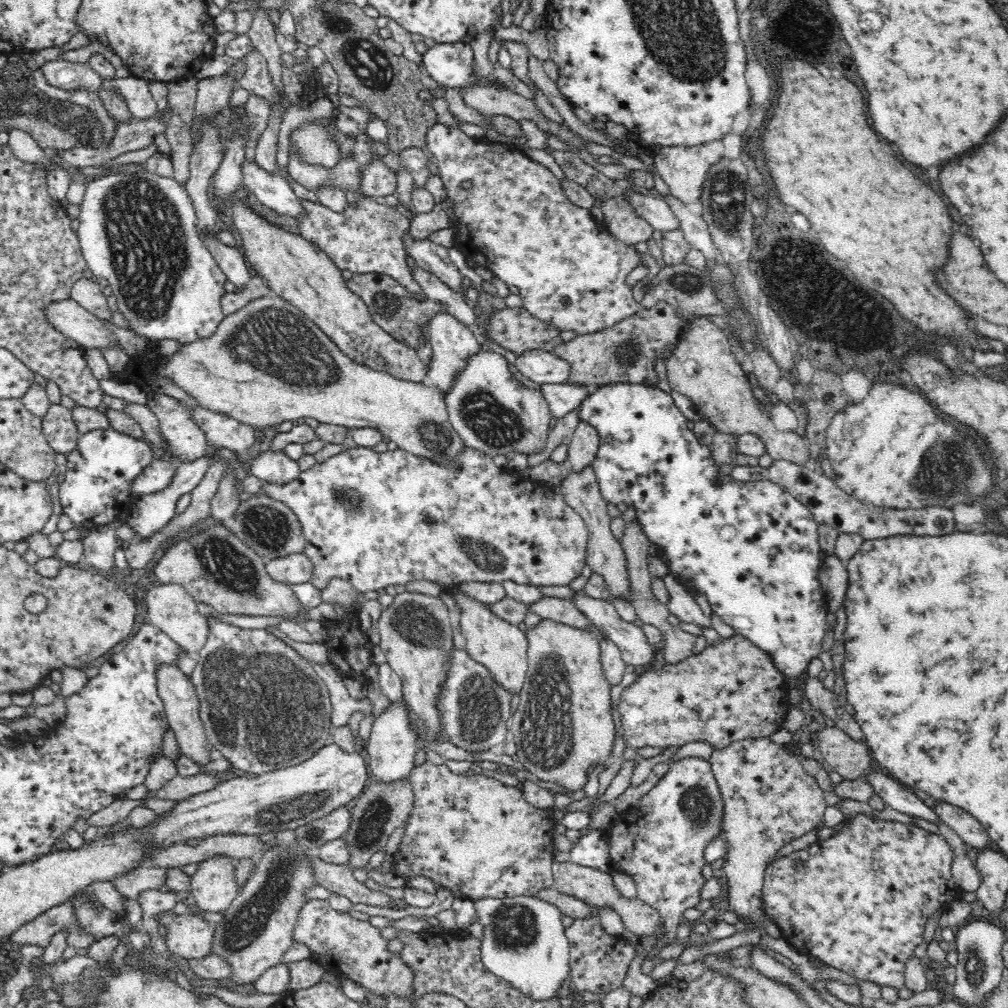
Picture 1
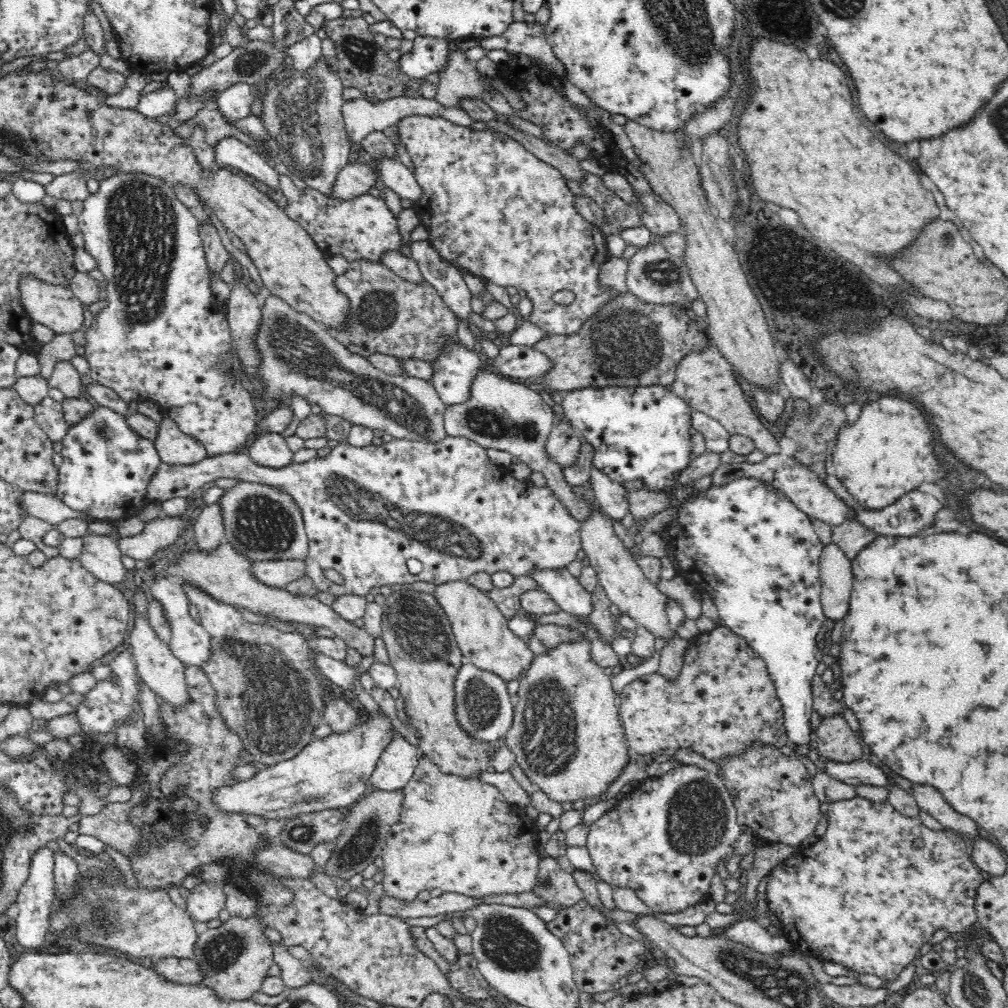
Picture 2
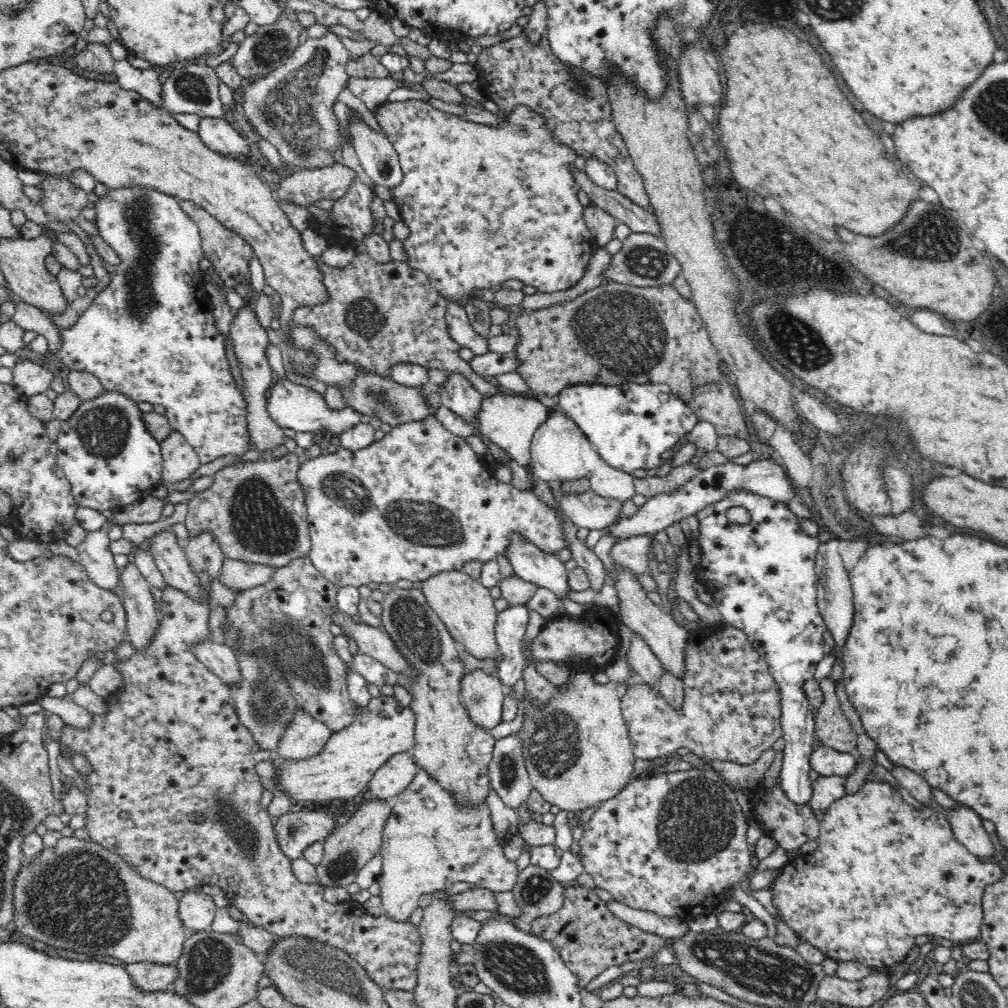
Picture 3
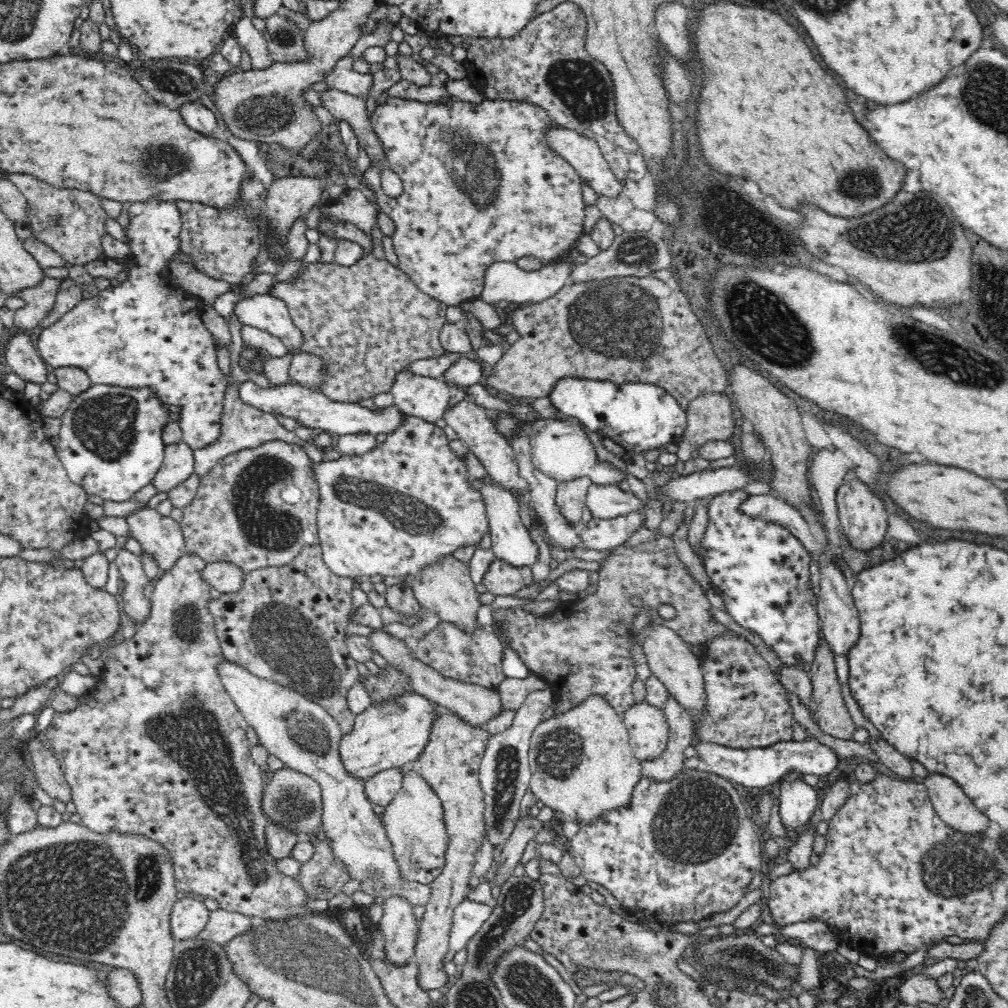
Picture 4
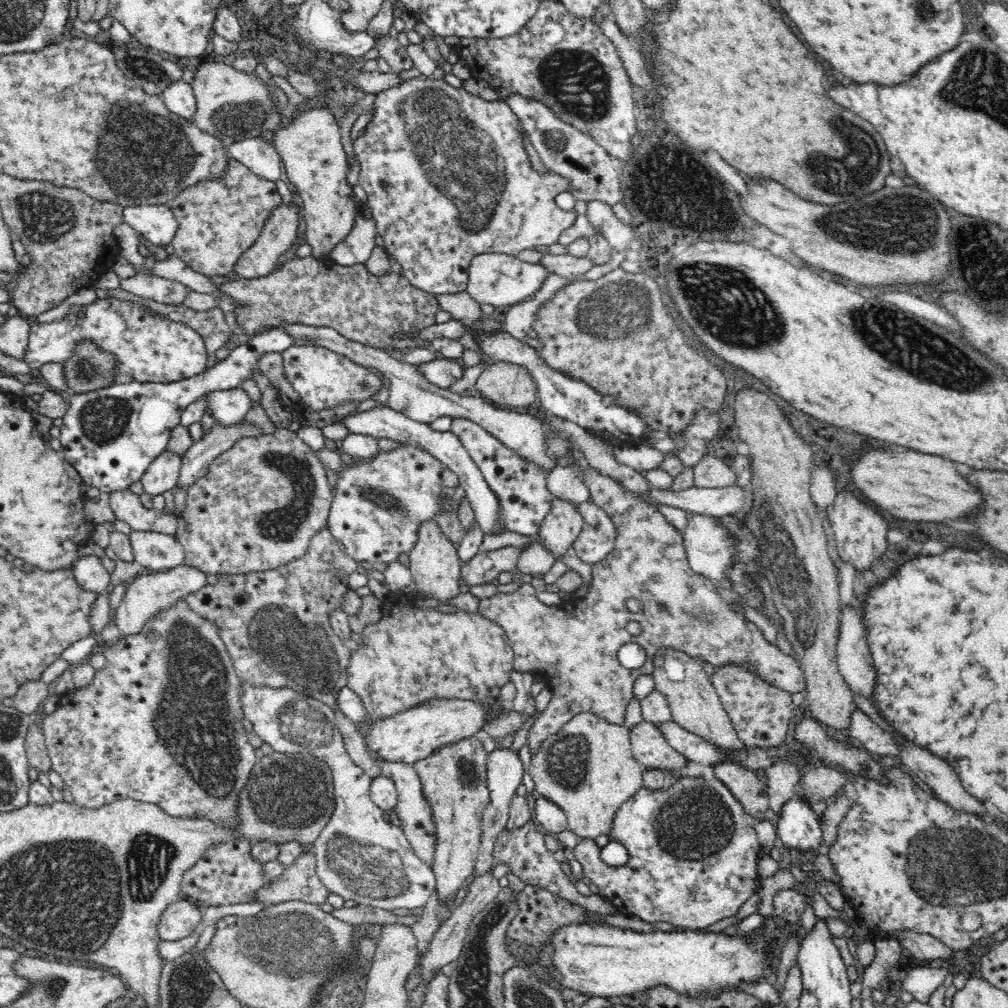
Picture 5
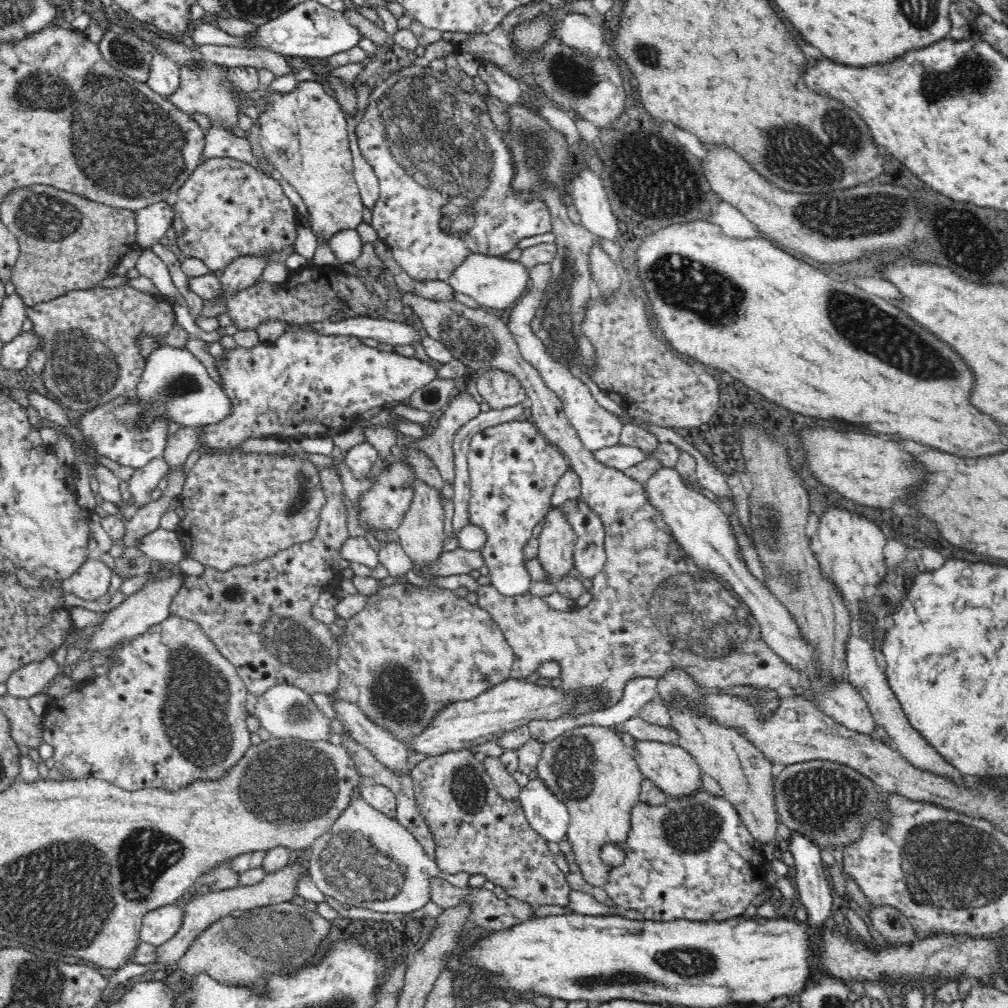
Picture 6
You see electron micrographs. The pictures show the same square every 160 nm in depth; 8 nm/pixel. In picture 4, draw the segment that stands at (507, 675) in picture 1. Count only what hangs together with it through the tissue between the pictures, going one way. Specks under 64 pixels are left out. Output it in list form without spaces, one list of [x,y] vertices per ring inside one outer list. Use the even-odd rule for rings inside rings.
[[[452,555],[444,557],[431,567],[424,567],[411,584],[416,600],[424,608],[435,614],[440,622],[453,624],[461,628],[465,634],[472,634],[478,630],[477,612],[484,604],[480,601],[481,593],[476,591],[476,584],[472,580],[469,565],[458,561]]]

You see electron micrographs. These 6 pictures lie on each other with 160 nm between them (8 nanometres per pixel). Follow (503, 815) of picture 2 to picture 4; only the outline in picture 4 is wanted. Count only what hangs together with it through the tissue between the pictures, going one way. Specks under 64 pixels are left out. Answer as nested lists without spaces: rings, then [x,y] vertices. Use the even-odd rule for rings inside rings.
[[[407,767],[402,787],[392,802],[385,806],[381,819],[386,837],[390,840],[392,857],[400,871],[400,879],[430,885],[444,868],[449,843],[442,801],[437,793],[422,776]],[[401,894],[383,900],[383,916],[378,927],[385,942],[387,960],[394,966],[411,961],[418,940],[419,922],[414,917],[413,904]]]

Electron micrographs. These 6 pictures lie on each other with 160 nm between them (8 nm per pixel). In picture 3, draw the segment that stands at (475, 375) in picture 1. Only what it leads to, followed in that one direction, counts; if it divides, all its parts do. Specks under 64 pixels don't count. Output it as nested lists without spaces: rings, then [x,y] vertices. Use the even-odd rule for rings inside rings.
[[[502,388],[501,392],[482,396],[478,414],[472,422],[464,420],[459,414],[441,405],[435,410],[435,417],[452,434],[458,437],[482,437],[485,441],[494,443],[497,447],[507,452],[516,460],[520,466],[532,467],[533,460],[530,452],[530,445],[534,434],[541,424],[550,416],[550,410],[533,394],[516,394],[507,392]],[[550,480],[547,482],[560,512],[566,515],[578,529],[600,530],[610,526],[620,514],[622,503],[600,496],[592,489],[582,494],[566,494],[562,492],[560,482]]]

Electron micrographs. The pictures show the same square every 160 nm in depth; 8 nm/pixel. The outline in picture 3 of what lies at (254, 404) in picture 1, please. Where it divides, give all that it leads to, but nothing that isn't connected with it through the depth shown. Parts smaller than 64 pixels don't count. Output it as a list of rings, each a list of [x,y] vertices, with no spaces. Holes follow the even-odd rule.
[[[291,320],[288,322],[287,332],[282,331],[280,338],[283,343],[294,348],[295,352],[306,351],[306,353],[314,355],[314,364],[310,364],[308,372],[293,370],[293,364],[291,364],[290,359],[290,372],[293,375],[322,382],[327,388],[338,387],[342,397],[344,397],[344,406],[358,411],[365,422],[376,418],[380,420],[381,424],[388,424],[392,428],[396,428],[395,426],[401,424],[423,421],[430,415],[435,414],[436,408],[433,408],[427,402],[427,395],[424,394],[422,386],[404,386],[403,384],[398,384],[390,377],[363,370],[363,368],[359,368],[353,362],[340,362],[335,357],[335,348],[324,342],[324,339],[309,326],[300,326]]]

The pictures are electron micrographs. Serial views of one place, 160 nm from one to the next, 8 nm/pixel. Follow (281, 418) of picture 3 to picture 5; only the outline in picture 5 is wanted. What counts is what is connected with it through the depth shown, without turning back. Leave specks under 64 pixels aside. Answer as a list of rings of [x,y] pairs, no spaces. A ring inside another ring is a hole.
[[[242,387],[212,391],[207,398],[207,412],[212,412],[216,422],[226,427],[241,422],[254,406],[254,401]],[[386,406],[374,407],[370,410],[354,412],[341,418],[338,423],[344,425],[350,434],[371,435],[375,439],[390,438],[397,443],[406,442],[423,448],[432,456],[435,456],[442,464],[458,475],[462,488],[466,491],[466,499],[475,514],[477,524],[482,529],[484,535],[501,535],[509,530],[503,524],[503,512],[498,496],[491,490],[486,482],[482,471],[472,460],[470,453],[462,444],[462,441],[449,432],[434,432],[429,428],[429,424],[418,422],[405,414]]]

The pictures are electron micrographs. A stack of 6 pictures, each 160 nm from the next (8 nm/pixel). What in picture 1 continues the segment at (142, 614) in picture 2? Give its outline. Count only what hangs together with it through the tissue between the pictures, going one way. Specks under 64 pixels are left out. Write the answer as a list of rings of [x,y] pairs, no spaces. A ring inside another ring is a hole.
[[[162,666],[157,673],[158,695],[162,699],[170,729],[173,730],[177,746],[182,755],[186,755],[200,767],[208,765],[217,756],[213,746],[208,742],[199,715],[199,699],[191,679],[174,666]]]

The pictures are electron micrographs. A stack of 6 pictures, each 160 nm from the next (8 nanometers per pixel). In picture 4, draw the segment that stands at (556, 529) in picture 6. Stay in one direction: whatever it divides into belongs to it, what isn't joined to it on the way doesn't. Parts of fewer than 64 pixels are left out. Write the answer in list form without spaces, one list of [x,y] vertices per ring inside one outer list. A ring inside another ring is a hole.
[[[586,476],[571,481],[560,481],[557,484],[556,504],[571,524],[576,524],[582,518],[587,490],[591,484],[592,481]]]

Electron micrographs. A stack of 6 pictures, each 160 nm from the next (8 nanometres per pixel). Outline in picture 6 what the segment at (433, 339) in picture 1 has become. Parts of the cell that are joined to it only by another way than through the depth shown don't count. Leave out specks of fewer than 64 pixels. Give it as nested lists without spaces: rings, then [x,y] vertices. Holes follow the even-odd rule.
[[[524,418],[494,425],[478,432],[469,441],[467,454],[471,497],[468,507],[469,521],[486,531],[487,541],[481,548],[485,566],[490,570],[490,580],[504,596],[518,596],[529,592],[533,580],[524,565],[522,548],[532,538],[534,526],[545,519],[552,508],[551,496],[554,484],[570,468],[563,453],[547,441],[532,422]]]

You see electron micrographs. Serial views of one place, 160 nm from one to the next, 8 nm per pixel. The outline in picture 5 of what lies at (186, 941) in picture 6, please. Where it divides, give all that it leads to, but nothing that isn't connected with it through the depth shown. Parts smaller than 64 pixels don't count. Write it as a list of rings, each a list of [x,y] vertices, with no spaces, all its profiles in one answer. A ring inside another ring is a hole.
[[[313,851],[300,856],[270,884],[256,892],[256,902],[275,905],[279,903],[307,903],[321,906],[331,892],[324,886],[316,872]]]

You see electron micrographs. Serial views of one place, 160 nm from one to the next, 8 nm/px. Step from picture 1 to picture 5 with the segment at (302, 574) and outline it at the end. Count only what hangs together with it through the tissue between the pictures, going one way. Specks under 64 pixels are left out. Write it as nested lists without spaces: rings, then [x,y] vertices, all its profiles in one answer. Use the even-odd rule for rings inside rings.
[[[184,564],[161,572],[148,572],[146,575],[139,574],[127,583],[126,594],[116,609],[115,625],[119,633],[124,636],[139,634],[150,616],[154,616],[162,608],[174,606],[174,602],[180,600],[182,596],[187,596],[208,585],[207,575],[208,573],[201,568]]]

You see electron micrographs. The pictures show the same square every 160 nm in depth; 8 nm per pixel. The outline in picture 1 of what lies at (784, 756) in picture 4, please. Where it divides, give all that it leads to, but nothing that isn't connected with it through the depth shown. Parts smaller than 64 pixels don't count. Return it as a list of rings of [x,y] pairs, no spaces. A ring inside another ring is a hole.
[[[869,771],[867,781],[872,785],[878,795],[890,808],[902,812],[913,818],[922,818],[932,824],[943,823],[936,814],[935,809],[926,805],[912,789],[904,789],[896,780],[884,774]]]

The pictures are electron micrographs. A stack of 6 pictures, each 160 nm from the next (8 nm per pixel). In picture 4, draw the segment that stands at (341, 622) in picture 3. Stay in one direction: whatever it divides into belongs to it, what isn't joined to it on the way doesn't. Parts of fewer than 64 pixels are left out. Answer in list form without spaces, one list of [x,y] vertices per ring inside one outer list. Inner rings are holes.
[[[373,630],[366,638],[371,650],[383,657],[388,667],[394,668],[408,677],[408,683],[416,691],[415,694],[424,696],[428,701],[444,710],[450,710],[450,713],[457,714],[464,722],[472,726],[485,727],[490,718],[503,710],[500,696],[496,690],[442,676],[436,669],[416,659],[404,640],[399,640],[380,630]]]

